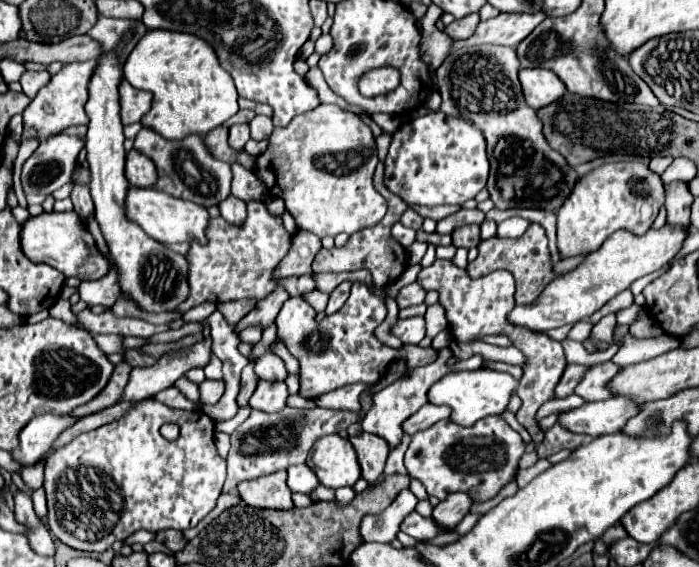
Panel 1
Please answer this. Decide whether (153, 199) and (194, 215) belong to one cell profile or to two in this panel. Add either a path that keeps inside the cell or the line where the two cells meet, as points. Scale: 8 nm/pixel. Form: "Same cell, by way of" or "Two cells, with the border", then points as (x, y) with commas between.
Same cell, by way of (191, 221)

